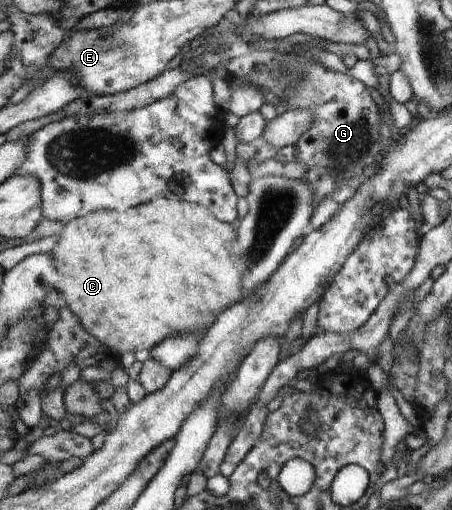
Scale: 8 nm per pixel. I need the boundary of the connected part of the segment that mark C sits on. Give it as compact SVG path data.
M155 197L135 206L133 210L123 212L123 214L119 214L119 211L116 210L104 210L73 219L71 222L64 224L60 235L61 238L58 238L57 245L50 252L53 258L57 258L57 262L60 263L60 270L64 274L56 288L66 298L66 306L79 318L83 328L116 355L123 355L125 352L137 352L140 349L153 350L159 342L165 342L165 338L173 338L173 334L203 335L217 320L217 316L221 312L243 299L241 275L246 273L246 260L242 257L239 242L237 242L237 232L229 222L217 220L213 213L203 205L165 197Z

